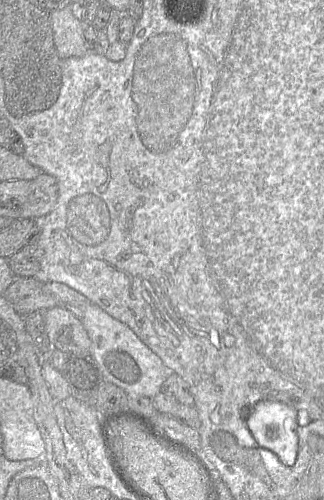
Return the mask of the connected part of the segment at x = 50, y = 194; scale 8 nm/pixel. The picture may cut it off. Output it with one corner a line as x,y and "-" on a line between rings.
46,173
31,181
30,194
20,205
20,218
41,220
55,207
59,196
57,179

